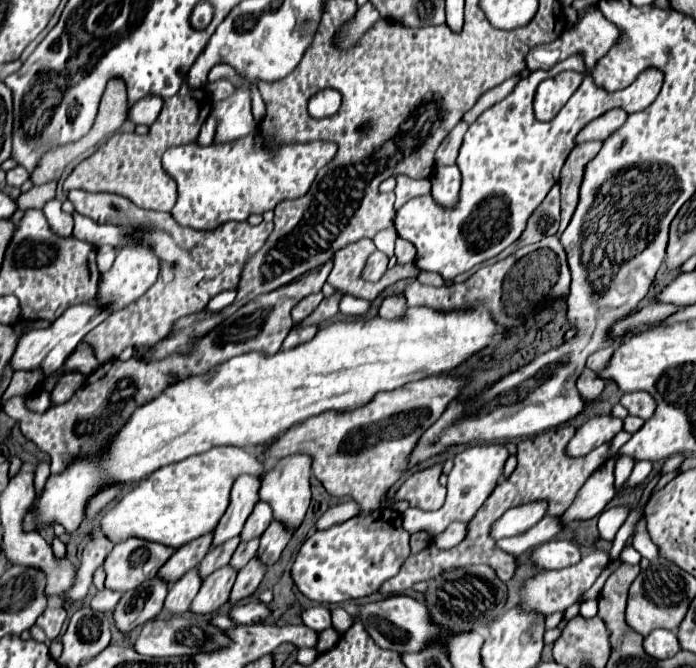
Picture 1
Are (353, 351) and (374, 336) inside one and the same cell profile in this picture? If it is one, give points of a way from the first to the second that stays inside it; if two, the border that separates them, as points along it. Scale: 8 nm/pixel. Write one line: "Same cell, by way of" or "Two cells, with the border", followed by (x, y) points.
Same cell, by way of (362, 345)

